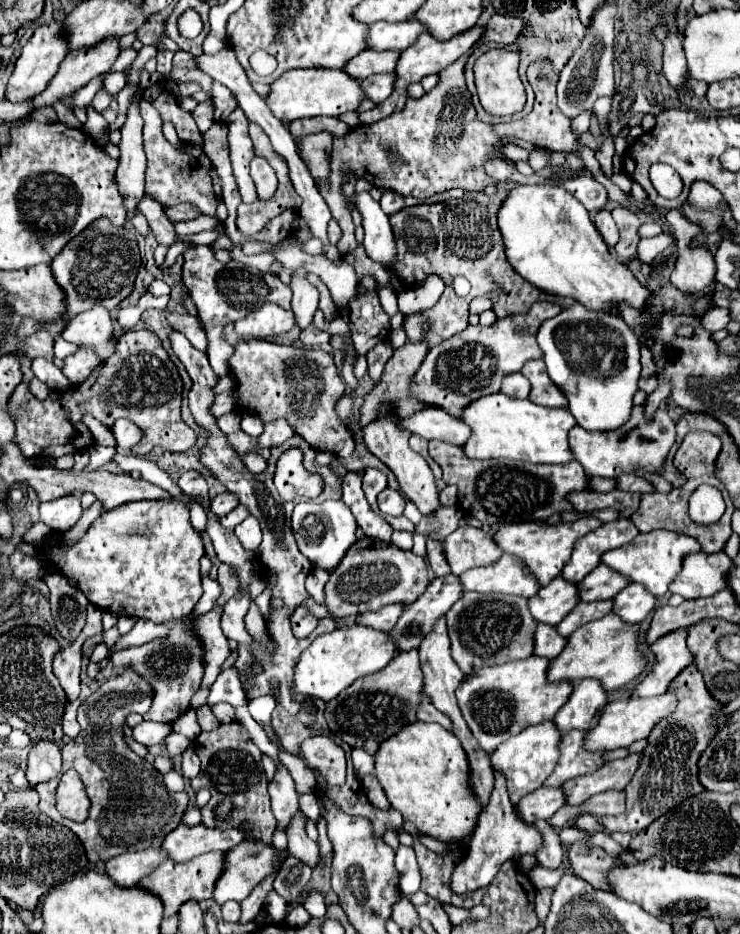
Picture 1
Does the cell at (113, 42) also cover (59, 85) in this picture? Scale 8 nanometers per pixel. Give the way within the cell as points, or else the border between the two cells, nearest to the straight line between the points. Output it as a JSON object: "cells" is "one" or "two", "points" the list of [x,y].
{"cells":"one","points":[[80,76]]}

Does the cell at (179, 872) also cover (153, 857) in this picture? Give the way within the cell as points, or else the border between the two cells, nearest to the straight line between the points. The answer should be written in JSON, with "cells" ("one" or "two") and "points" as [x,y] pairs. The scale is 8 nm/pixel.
{"cells":"two","points":[[139,884],[141,882],[141,879],[144,879],[147,875],[153,873],[153,871],[157,869],[157,867],[161,866],[161,863],[170,860]]}

